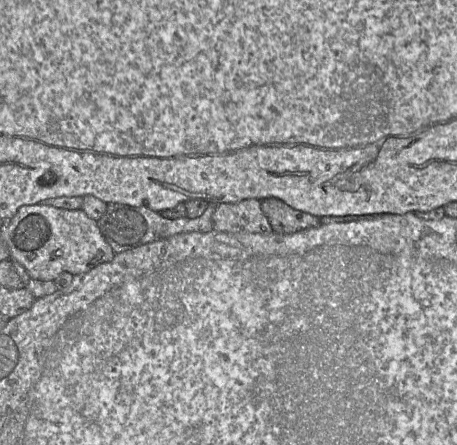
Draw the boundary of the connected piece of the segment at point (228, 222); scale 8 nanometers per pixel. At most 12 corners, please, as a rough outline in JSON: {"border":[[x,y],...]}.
{"border":[[261,200],[219,203],[213,230],[271,234]]}

